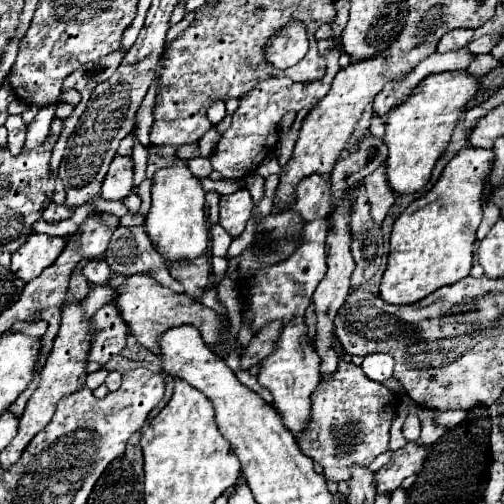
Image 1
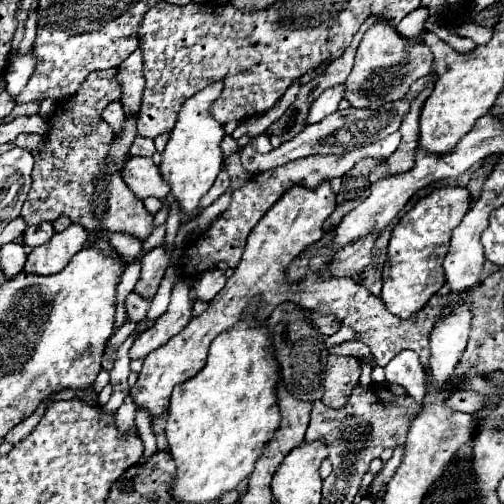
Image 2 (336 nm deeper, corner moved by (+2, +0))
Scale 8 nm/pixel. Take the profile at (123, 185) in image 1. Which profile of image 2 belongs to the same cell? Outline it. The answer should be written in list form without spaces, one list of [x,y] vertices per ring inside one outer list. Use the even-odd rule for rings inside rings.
[[[130,156],[124,162],[122,168],[122,180],[126,186],[140,198],[166,198],[170,188],[162,180],[158,166],[152,162],[152,158],[142,158],[142,156]]]

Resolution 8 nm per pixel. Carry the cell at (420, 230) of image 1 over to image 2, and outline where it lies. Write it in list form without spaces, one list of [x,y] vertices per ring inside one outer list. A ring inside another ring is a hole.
[[[450,186],[434,190],[432,194],[420,198],[416,206],[400,218],[392,230],[392,238],[386,252],[386,264],[382,268],[382,294],[386,308],[400,316],[408,318],[416,314],[430,296],[434,296],[446,282],[442,260],[450,246],[450,234],[466,216],[472,206],[472,196],[462,186]]]

